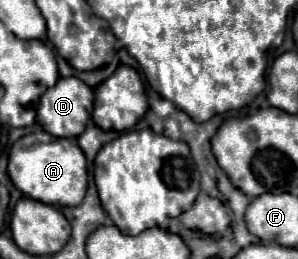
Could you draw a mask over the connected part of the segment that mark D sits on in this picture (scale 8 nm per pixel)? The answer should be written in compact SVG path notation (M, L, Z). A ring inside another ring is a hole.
M61 77L45 95L41 97L37 109L37 121L53 137L79 137L85 131L87 121L93 111L93 91L77 77Z

